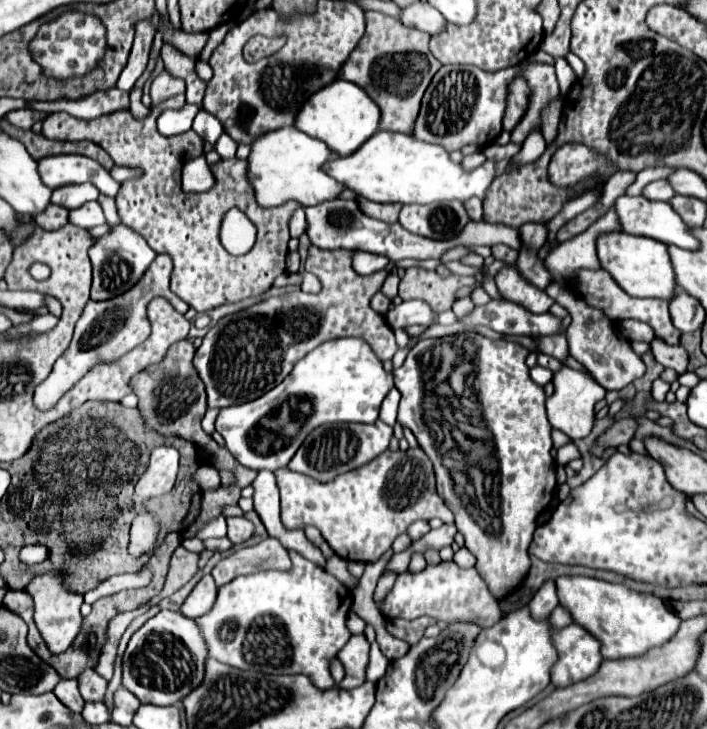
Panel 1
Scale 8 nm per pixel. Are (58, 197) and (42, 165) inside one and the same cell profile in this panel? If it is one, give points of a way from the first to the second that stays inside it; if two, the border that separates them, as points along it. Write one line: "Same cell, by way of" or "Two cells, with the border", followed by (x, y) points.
Two cells, with the border (52, 191), (55, 188), (60, 188), (61, 186), (91, 183), (99, 189), (100, 194)

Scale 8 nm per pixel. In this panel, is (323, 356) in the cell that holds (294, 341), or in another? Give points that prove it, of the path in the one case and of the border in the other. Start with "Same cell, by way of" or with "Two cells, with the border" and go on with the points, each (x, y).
Two cells, with the border (283, 380), (309, 352), (322, 346), (325, 342), (346, 337), (358, 338)

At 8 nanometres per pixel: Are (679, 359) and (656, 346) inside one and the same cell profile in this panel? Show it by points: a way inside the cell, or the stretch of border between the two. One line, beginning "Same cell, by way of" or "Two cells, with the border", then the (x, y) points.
Same cell, by way of (677, 354)

